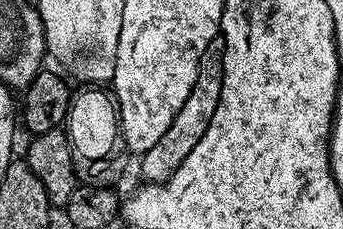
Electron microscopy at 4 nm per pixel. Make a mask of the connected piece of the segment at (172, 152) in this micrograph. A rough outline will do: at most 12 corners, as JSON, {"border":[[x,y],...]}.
{"border":[[215,40],[198,61],[196,84],[141,155],[143,179],[168,181],[208,132],[224,84]]}

